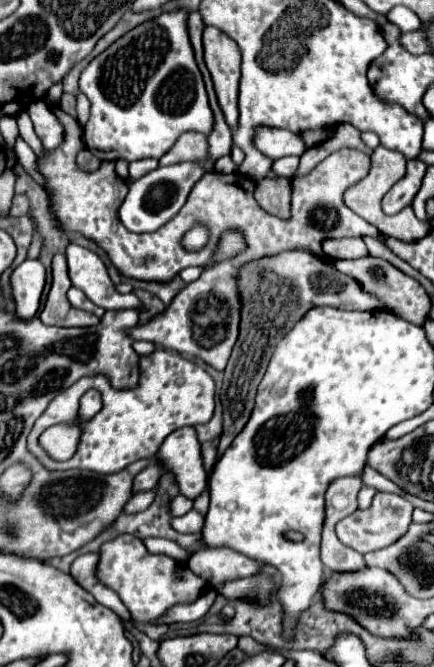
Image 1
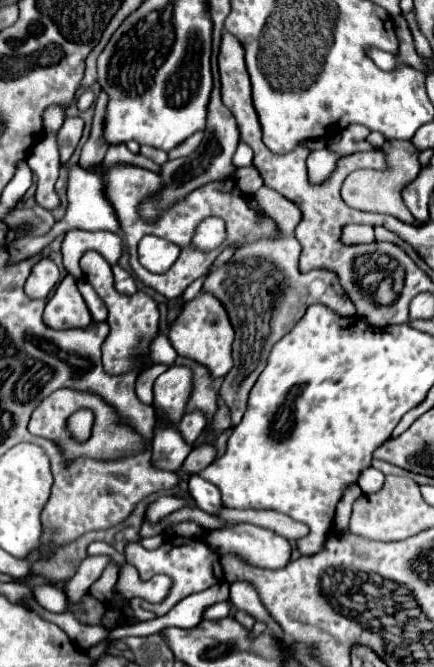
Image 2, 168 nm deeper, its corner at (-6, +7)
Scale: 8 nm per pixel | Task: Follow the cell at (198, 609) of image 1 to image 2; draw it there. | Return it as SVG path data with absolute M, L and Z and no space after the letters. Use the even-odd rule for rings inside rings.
M217 602L205 610L205 618L223 618L229 616L229 602Z

